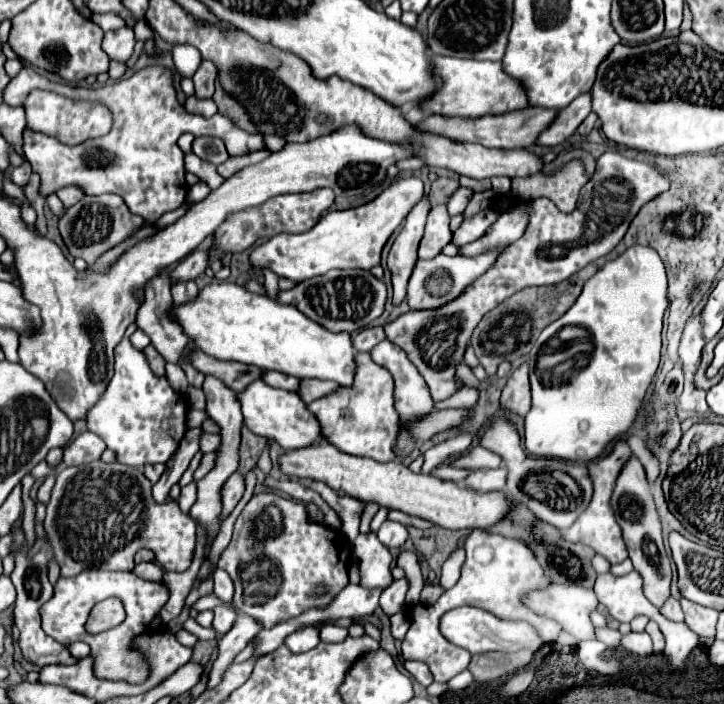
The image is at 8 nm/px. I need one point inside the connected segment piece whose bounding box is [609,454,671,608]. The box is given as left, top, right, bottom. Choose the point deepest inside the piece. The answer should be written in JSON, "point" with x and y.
{"point":[632,503]}

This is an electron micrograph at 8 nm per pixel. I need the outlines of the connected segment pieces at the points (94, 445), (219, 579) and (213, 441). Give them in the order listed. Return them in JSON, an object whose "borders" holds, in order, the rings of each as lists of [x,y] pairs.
{"borders":[[[[85,432],[63,448],[63,462],[65,462],[65,466],[89,464],[89,462],[99,460],[105,450],[107,450],[107,446],[97,434]]],[[[217,568],[213,574],[213,594],[223,602],[231,602],[233,598],[233,582],[229,580],[229,574],[221,568]]],[[[203,432],[201,438],[199,438],[199,448],[201,452],[213,452],[213,448],[217,448],[217,434],[207,434]]]]}

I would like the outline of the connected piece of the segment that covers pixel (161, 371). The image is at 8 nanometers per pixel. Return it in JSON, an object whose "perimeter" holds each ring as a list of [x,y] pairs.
{"perimeter":[[[151,344],[143,352],[145,352],[145,358],[147,358],[149,368],[153,370],[153,374],[155,376],[165,376],[165,360],[163,360],[163,356]]]}

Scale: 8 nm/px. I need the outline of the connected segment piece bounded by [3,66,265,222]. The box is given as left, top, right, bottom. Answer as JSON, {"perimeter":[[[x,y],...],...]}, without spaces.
{"perimeter":[[[23,66],[23,70],[5,86],[5,104],[19,106],[19,102],[23,102],[31,90],[43,88],[61,96],[69,96],[73,100],[101,102],[113,114],[113,126],[109,134],[97,140],[87,140],[79,146],[65,146],[57,138],[33,132],[29,128],[25,130],[25,156],[33,166],[33,172],[41,176],[39,194],[47,196],[71,184],[81,186],[87,194],[95,196],[105,192],[117,192],[133,214],[141,216],[145,222],[157,222],[165,212],[179,208],[187,196],[183,152],[177,146],[177,138],[183,132],[191,132],[193,136],[223,138],[231,156],[265,148],[263,136],[239,130],[223,114],[215,114],[211,118],[189,114],[177,102],[171,76],[173,72],[165,66],[147,66],[127,80],[119,80],[103,88],[81,88],[69,84],[55,84],[39,76],[31,66]]]}

